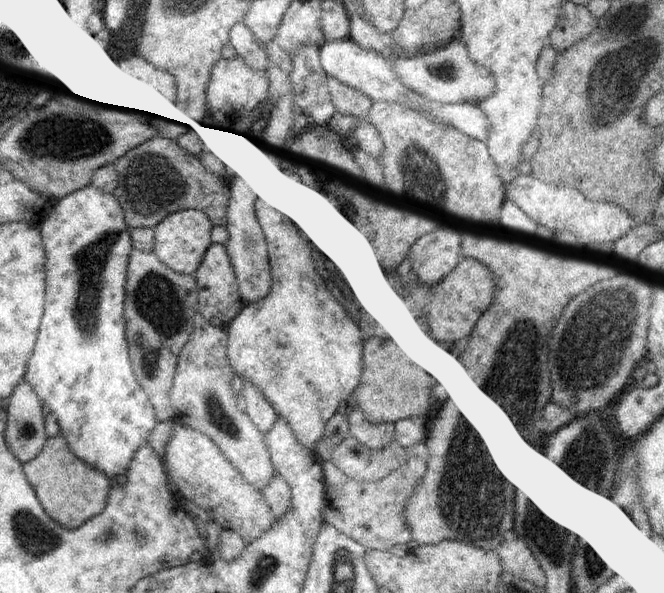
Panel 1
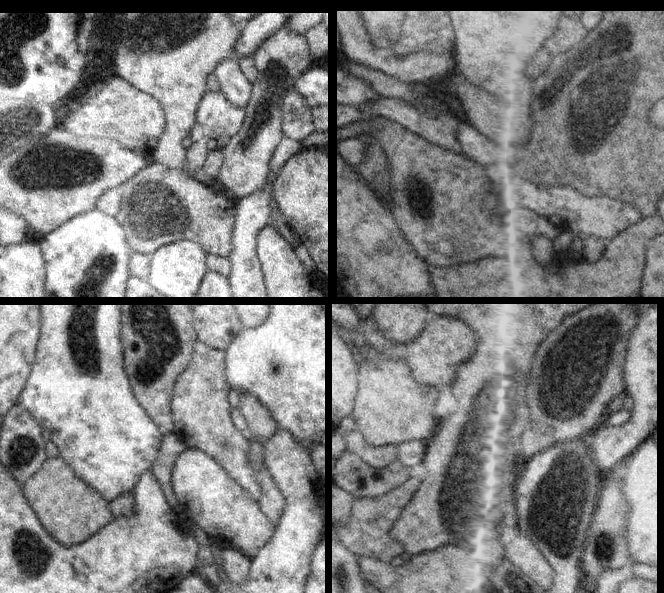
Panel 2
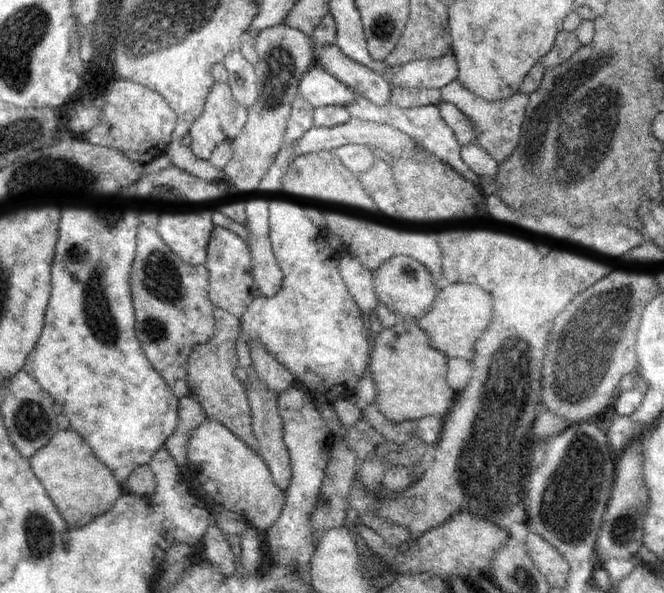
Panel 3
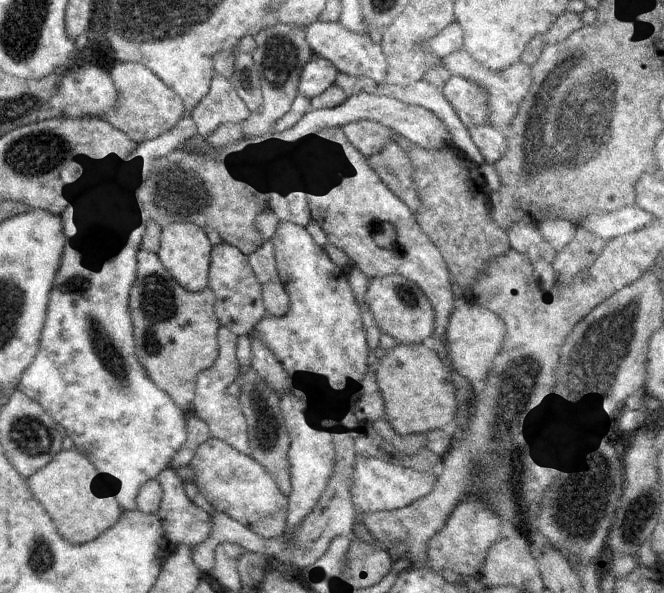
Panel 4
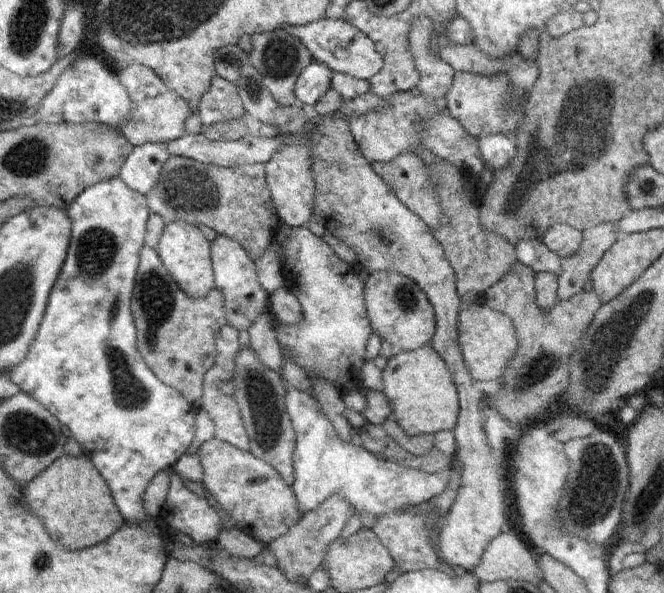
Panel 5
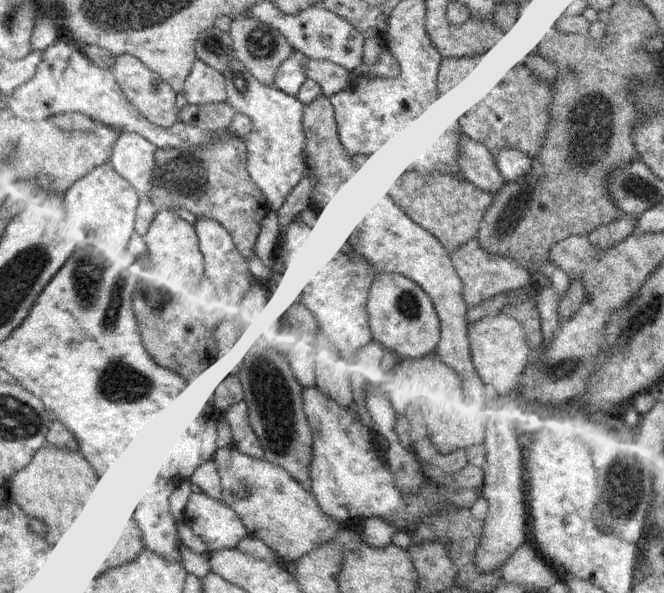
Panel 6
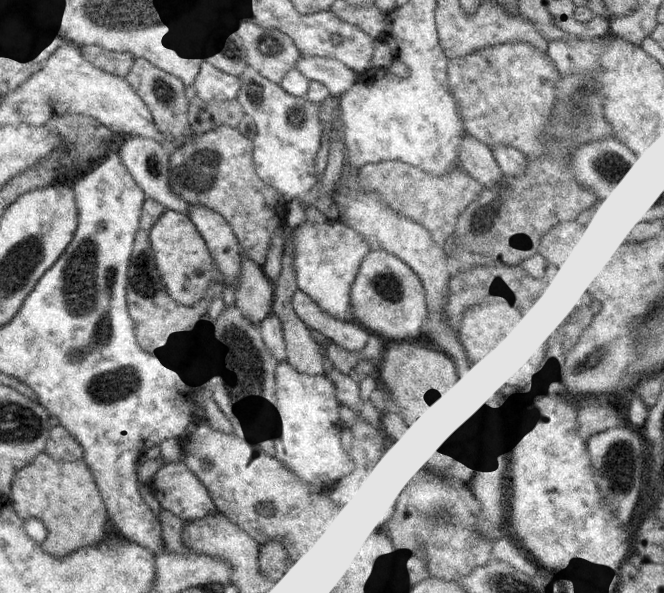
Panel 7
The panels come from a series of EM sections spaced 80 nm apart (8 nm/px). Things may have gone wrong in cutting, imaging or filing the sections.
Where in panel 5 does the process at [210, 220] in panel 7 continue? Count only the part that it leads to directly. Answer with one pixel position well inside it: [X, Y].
[235, 275]

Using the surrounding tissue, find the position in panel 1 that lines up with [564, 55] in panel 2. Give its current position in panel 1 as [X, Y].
[572, 43]

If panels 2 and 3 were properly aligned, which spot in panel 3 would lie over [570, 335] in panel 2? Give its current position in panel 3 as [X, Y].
[577, 315]

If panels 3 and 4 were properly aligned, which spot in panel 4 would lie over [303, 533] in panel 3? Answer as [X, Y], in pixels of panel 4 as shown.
[303, 541]

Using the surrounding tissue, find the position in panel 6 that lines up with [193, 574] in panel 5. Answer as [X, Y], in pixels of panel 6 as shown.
[210, 585]

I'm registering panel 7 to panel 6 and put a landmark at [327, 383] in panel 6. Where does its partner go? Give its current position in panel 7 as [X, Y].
[297, 363]

